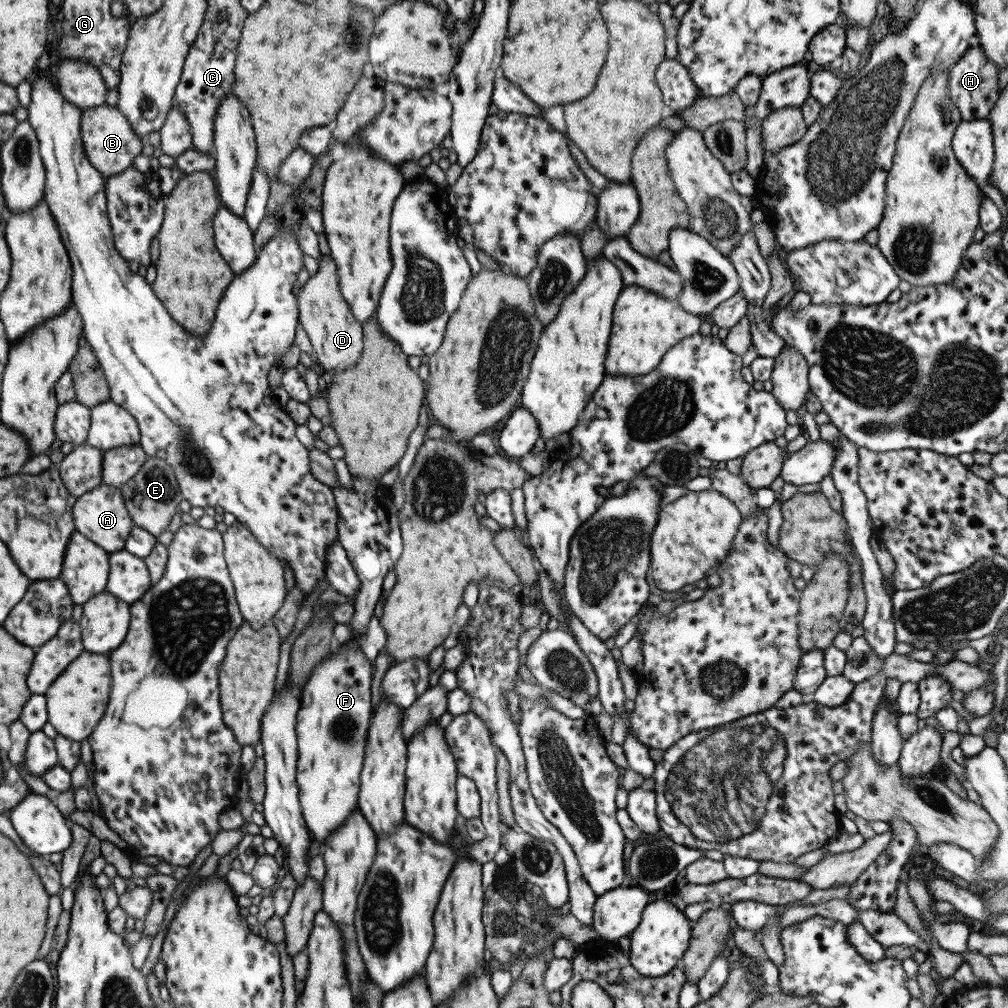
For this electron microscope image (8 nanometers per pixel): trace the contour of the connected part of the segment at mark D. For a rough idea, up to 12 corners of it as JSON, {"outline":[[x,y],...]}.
{"outline":[[332,255],[297,295],[299,323],[329,376],[354,366],[363,326]]}

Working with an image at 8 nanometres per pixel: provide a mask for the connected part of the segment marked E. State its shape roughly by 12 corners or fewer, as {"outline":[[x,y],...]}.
{"outline":[[148,456],[119,487],[133,525],[168,530],[183,496],[173,468]]}

